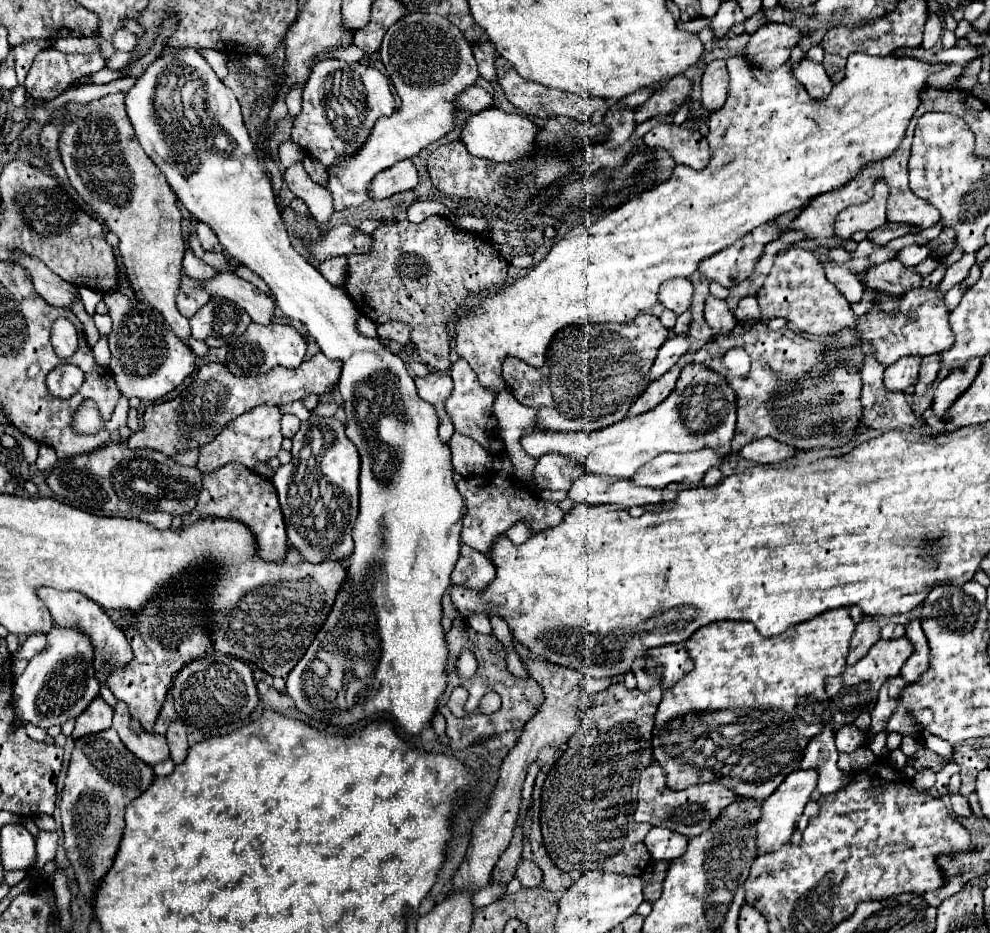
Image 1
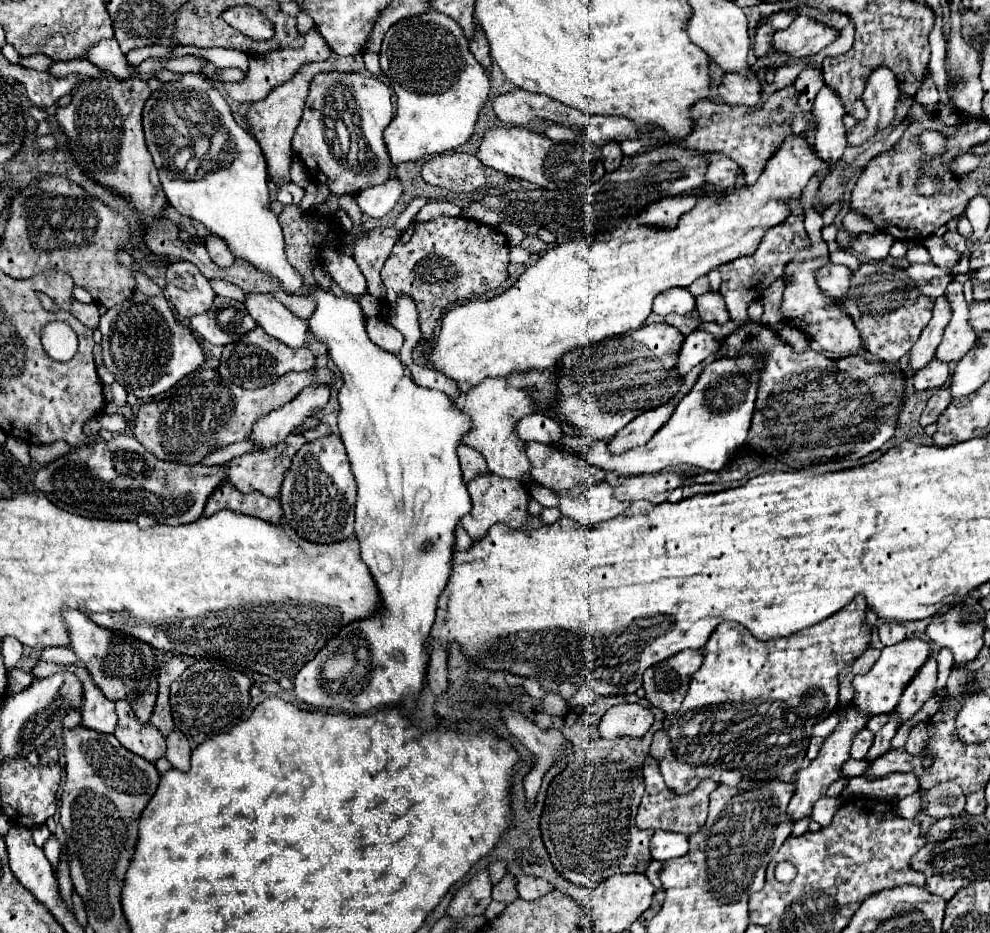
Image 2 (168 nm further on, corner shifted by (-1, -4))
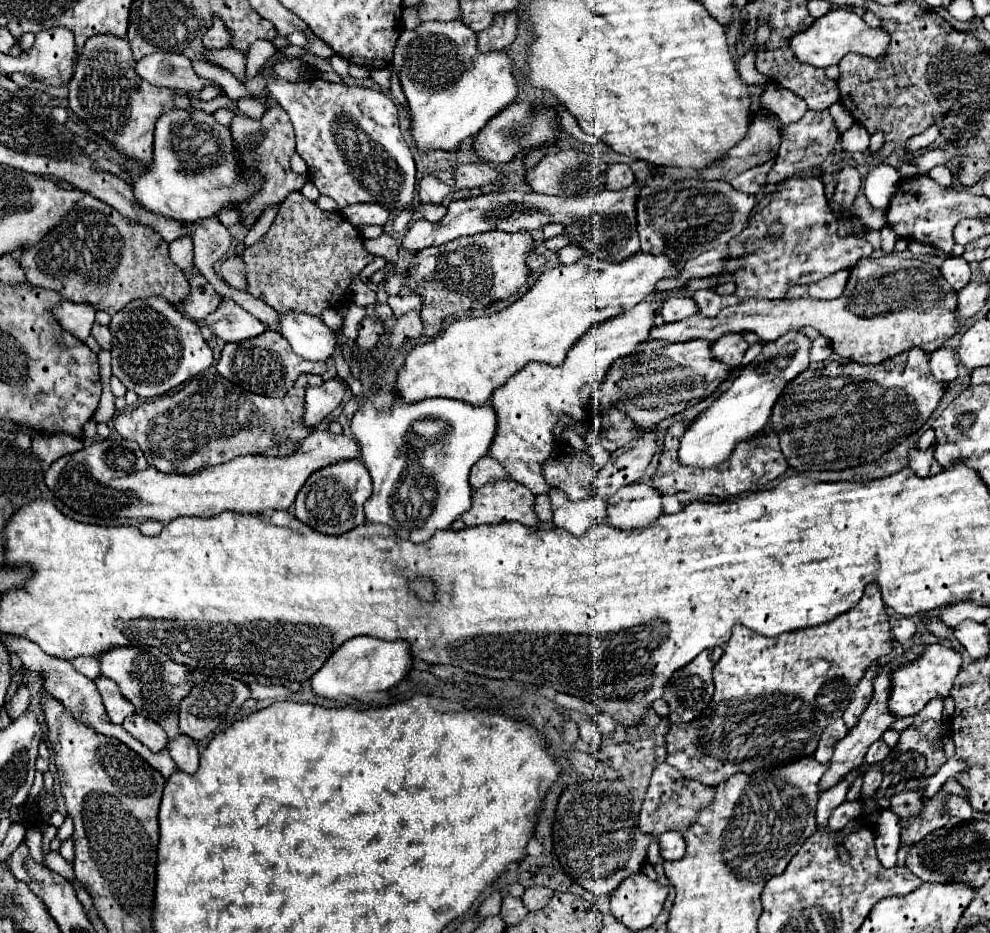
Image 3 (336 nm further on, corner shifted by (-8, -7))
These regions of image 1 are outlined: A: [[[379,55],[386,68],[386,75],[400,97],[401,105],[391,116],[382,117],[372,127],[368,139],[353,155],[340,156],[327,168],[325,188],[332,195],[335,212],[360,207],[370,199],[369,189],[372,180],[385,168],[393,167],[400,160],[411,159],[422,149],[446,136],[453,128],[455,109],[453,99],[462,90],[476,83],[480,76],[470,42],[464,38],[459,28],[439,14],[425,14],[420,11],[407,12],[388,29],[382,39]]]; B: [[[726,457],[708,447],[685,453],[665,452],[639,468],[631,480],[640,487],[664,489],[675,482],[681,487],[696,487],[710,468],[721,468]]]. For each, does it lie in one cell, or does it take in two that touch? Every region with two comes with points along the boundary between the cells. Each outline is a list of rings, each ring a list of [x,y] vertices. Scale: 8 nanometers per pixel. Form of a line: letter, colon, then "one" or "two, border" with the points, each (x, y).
A: one
B: one

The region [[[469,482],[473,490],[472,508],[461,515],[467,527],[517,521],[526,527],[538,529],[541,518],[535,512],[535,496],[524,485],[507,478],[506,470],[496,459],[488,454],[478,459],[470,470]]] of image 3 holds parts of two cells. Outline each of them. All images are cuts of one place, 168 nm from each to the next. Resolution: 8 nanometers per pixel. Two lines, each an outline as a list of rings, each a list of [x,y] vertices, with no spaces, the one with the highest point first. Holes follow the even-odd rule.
[[[488,454],[476,461],[469,474],[469,482],[472,490],[483,487],[485,483],[491,483],[507,478],[506,470],[496,459]]]
[[[510,478],[485,483],[483,487],[473,490],[472,508],[462,513],[462,521],[467,527],[478,525],[493,525],[509,521],[517,521],[526,527],[538,529],[541,518],[535,512],[535,496],[530,489]]]

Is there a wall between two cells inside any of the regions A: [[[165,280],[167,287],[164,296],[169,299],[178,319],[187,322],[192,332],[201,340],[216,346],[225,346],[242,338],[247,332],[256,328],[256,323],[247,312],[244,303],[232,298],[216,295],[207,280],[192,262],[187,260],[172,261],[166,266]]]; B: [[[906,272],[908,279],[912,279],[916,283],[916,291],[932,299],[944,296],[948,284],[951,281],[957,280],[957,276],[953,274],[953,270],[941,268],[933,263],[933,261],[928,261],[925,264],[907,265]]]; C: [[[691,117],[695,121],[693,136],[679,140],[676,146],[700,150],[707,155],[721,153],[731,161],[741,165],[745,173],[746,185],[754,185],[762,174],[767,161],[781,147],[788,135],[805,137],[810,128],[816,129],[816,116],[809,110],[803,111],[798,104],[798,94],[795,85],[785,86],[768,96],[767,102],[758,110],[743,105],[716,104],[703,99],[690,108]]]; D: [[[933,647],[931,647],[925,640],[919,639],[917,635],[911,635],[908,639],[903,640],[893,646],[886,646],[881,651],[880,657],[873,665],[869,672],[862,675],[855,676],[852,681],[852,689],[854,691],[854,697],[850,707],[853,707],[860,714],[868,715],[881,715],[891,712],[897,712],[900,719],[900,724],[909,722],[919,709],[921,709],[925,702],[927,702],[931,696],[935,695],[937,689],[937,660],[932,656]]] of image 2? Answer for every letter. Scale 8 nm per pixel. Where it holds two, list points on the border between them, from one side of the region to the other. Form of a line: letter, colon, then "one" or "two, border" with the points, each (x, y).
A: two, border (216, 295), (208, 309), (196, 313), (187, 322)
B: one
C: one
D: two, border (932, 656), (908, 682), (894, 707), (894, 711)

